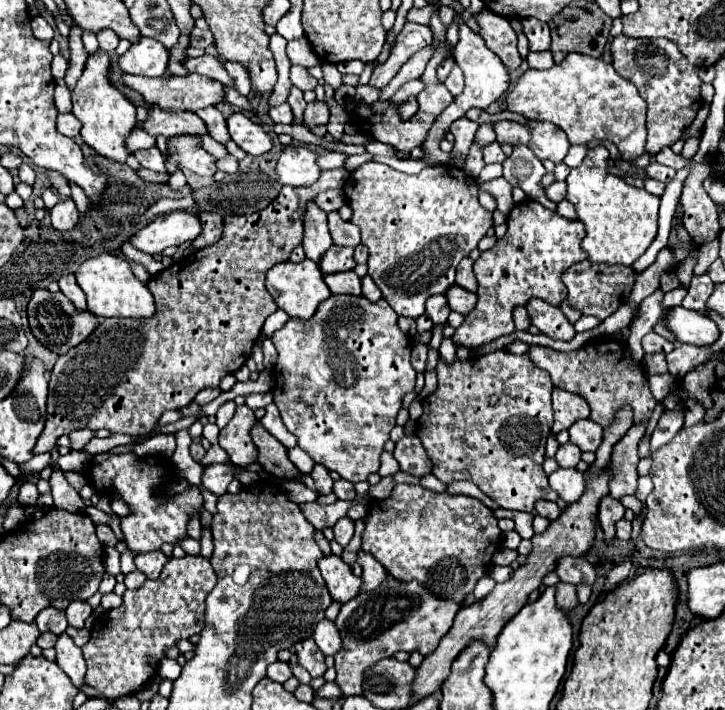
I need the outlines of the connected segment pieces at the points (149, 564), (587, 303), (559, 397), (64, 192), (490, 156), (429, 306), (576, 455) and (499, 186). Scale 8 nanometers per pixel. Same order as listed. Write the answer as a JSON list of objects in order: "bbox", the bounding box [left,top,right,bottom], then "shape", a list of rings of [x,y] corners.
[{"bbox":[135,551,167,579],"shape":[[[151,551],[151,553],[139,553],[135,555],[135,567],[147,575],[147,579],[157,579],[163,565],[167,563],[167,557],[163,551]]]},{"bbox":[563,259,635,321],"shape":[[[585,259],[581,263],[571,265],[563,273],[563,283],[567,285],[567,301],[573,309],[579,309],[583,315],[593,315],[603,321],[611,313],[615,313],[621,303],[627,301],[635,283],[635,271],[627,265],[597,265]]]},{"bbox":[551,387,589,435],"shape":[[[559,387],[553,389],[553,411],[555,411],[555,423],[551,429],[555,435],[563,429],[569,429],[577,419],[589,417],[587,401],[579,395],[559,389]]]},{"bbox":[47,171,71,197],"shape":[[[47,171],[47,175],[49,175],[49,179],[51,179],[51,185],[61,193],[61,197],[71,197],[71,187],[69,187],[69,183],[67,183],[59,173]]]},{"bbox":[483,141,505,163],"shape":[[[497,141],[483,147],[483,157],[485,157],[485,163],[503,163],[505,161],[505,153],[501,151],[501,145]]]},{"bbox":[425,295,451,325],"shape":[[[435,295],[435,297],[429,297],[427,303],[425,303],[425,313],[431,317],[431,321],[435,325],[443,325],[451,313],[449,305],[447,305],[447,299],[445,295]]]},{"bbox":[555,443,581,467],"shape":[[[565,443],[565,445],[559,445],[557,453],[555,453],[555,459],[561,467],[575,467],[579,461],[581,461],[581,449],[573,443]]]},{"bbox":[479,177,515,215],"shape":[[[503,177],[485,181],[485,183],[479,183],[479,189],[481,189],[481,191],[487,191],[489,195],[493,195],[495,201],[497,201],[497,209],[499,209],[501,213],[505,213],[505,215],[507,215],[507,213],[511,211],[511,207],[515,205],[513,199],[511,199],[511,185],[509,185]]]}]

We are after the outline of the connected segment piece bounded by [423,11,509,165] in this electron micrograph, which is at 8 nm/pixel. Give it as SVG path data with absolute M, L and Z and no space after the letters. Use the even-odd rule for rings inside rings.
M455 11L455 21L457 21L457 25L459 25L459 41L457 41L457 45L453 47L453 59L455 59L455 63L463 69L463 75L465 75L465 89L463 89L463 93L461 93L459 97L455 97L453 103L437 117L437 121L433 123L433 127L431 127L429 135L427 135L427 139L425 139L425 143L423 143L423 147L425 147L423 159L429 161L429 163L433 163L433 165L449 164L453 160L451 152L446 153L439 149L439 141L441 141L443 135L447 133L449 125L451 125L455 119L463 117L463 115L467 113L467 109L471 109L471 107L481 107L481 109L485 109L489 103L497 101L497 99L507 91L507 87L509 87L507 67L505 67L505 65L501 63L501 59L485 45L483 37L481 37L479 33L475 33L473 29L469 29L467 23L465 23L461 17L463 17L463 15L461 15L459 11Z

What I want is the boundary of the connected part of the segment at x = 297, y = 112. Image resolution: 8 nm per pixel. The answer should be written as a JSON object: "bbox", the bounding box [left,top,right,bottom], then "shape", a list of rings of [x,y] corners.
{"bbox":[287,87,307,125],"shape":[[[293,87],[287,103],[293,109],[293,125],[303,125],[303,111],[305,111],[305,105],[307,105],[305,99],[303,99],[303,91],[299,91],[297,87]]]}

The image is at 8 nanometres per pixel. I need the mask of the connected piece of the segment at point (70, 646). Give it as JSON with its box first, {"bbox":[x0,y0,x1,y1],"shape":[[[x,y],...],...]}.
{"bbox":[55,633,85,687],"shape":[[[61,633],[57,637],[55,651],[57,651],[57,665],[71,677],[75,687],[81,687],[85,677],[85,661],[81,655],[81,647],[77,647],[67,633]]]}

